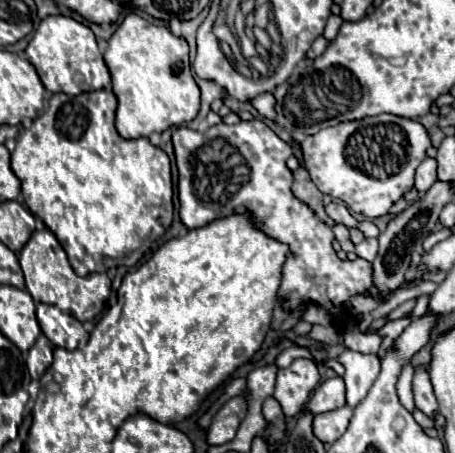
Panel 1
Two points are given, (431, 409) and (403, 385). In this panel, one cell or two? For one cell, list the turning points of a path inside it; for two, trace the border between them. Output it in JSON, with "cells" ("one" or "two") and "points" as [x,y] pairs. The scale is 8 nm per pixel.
{"cells":"two","points":[[414,369],[414,377],[412,380],[412,396],[414,397],[416,408]]}

